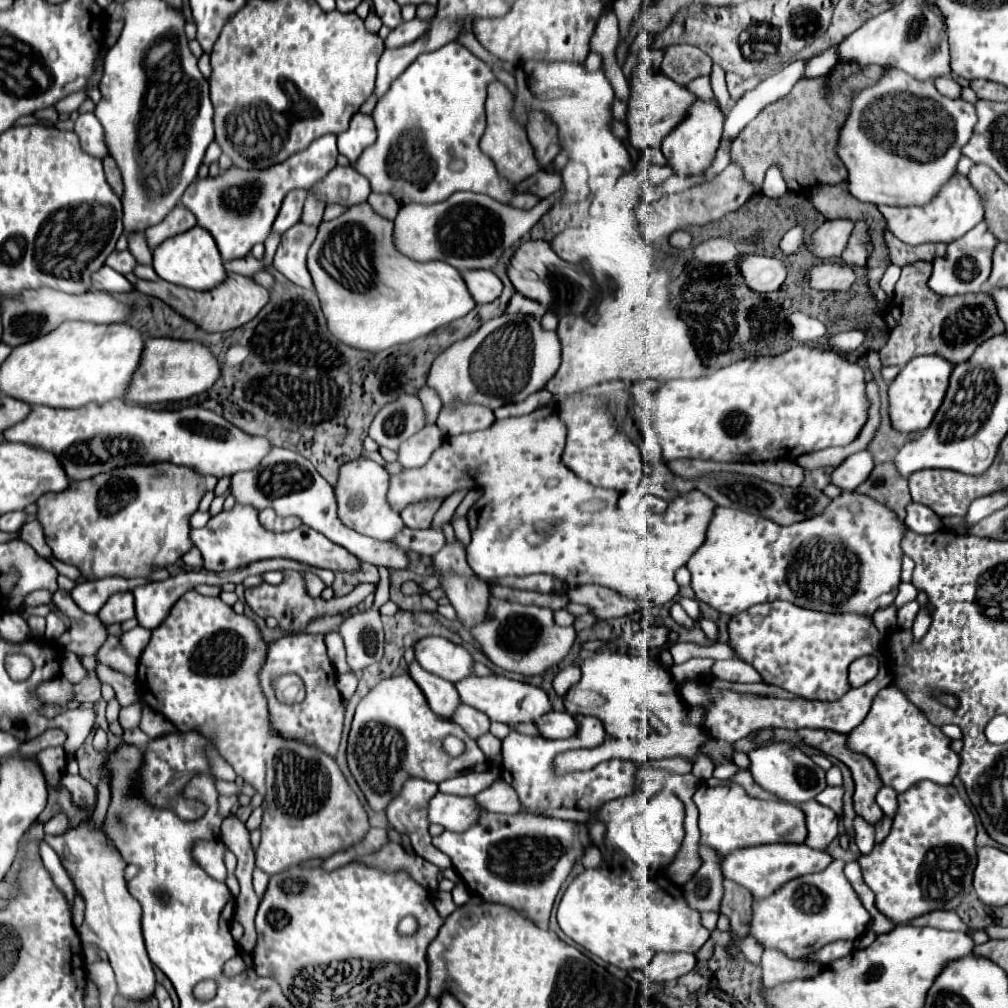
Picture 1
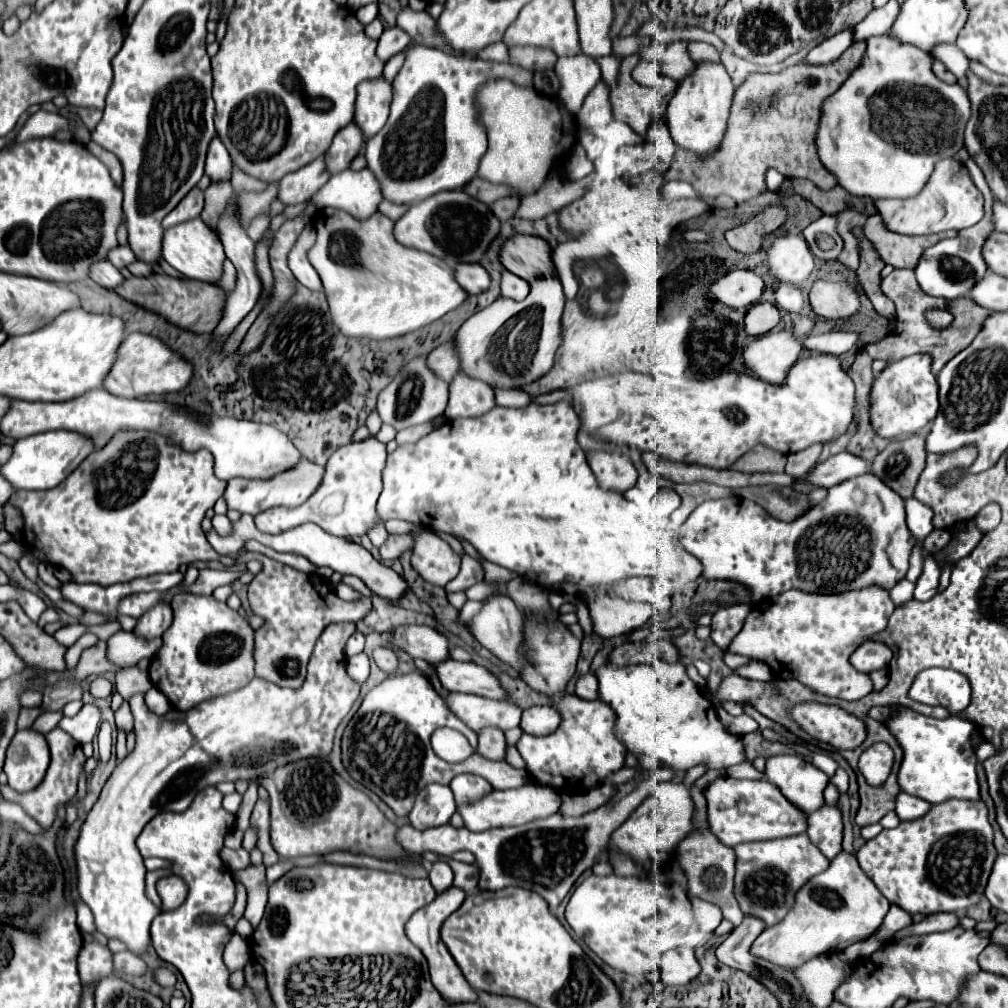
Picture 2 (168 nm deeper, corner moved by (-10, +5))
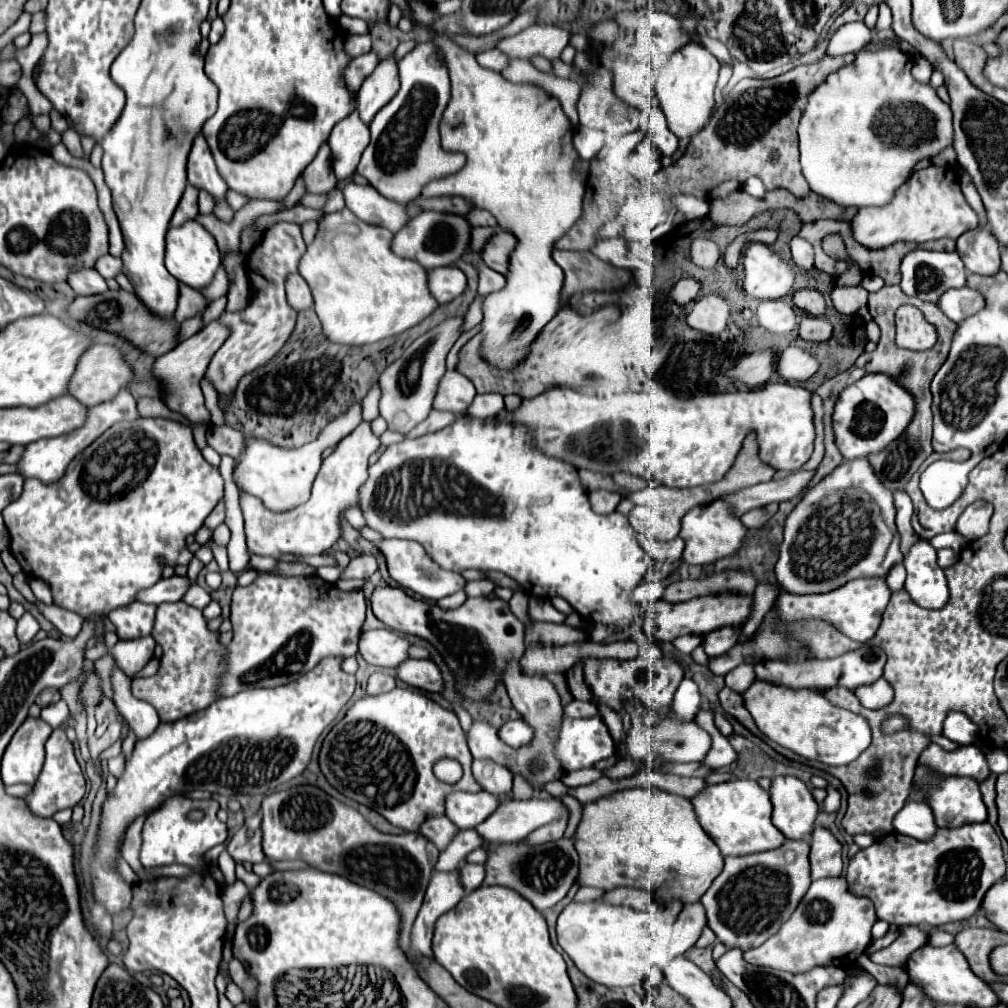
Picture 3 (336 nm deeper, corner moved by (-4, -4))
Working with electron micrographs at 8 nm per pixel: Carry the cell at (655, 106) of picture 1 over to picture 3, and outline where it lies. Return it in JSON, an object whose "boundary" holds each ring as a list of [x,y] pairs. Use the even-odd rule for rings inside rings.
{"boundary":[[[600,65],[596,69],[590,85],[586,83],[582,73],[580,73],[580,81],[582,81],[582,95],[580,95],[580,101],[578,101],[578,113],[580,113],[580,125],[582,127],[592,127],[592,129],[604,131],[608,135],[626,135],[626,133],[632,133],[632,131],[638,129],[642,111],[636,109],[636,107],[630,107],[628,103],[624,103],[620,97],[614,95],[614,89],[612,89],[614,75],[612,75],[610,69]]]}

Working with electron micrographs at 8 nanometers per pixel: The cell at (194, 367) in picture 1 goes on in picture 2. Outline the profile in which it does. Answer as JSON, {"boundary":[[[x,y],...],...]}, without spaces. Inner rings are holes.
{"boundary":[[[128,334],[116,350],[116,366],[104,378],[104,390],[124,398],[140,398],[148,394],[166,394],[182,390],[192,376],[192,366],[174,354],[166,344],[148,334]]]}

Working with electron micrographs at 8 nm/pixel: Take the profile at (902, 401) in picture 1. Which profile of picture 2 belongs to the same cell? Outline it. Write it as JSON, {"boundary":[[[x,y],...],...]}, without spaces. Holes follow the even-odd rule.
{"boundary":[[[914,354],[888,364],[876,378],[870,390],[870,424],[880,438],[898,438],[916,434],[936,418],[938,412],[938,382],[930,372],[930,356]]]}

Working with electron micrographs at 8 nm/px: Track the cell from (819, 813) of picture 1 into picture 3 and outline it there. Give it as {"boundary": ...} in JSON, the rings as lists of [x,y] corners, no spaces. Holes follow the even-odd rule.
{"boundary":[[[814,827],[810,835],[810,863],[812,863],[812,879],[838,877],[842,873],[842,845],[834,837],[834,833],[826,827]]]}

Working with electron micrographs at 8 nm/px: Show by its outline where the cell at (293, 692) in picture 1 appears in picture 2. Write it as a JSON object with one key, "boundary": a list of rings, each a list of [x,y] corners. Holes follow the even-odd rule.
{"boundary":[[[248,552],[246,558],[262,562],[262,570],[248,584],[250,608],[256,616],[264,618],[264,626],[254,632],[256,676],[278,686],[298,688],[306,678],[306,664],[324,628],[334,622],[364,620],[372,610],[372,600],[364,598],[358,602],[344,602],[336,596],[328,578],[298,572],[256,552]]]}

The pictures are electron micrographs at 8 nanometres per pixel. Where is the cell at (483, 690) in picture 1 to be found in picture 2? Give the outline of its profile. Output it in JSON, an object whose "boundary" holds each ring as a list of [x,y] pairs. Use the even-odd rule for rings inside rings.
{"boundary":[[[448,658],[448,662],[442,662],[440,666],[432,664],[432,668],[440,684],[450,692],[466,692],[492,700],[506,698],[506,690],[500,686],[500,682],[478,664],[456,662]]]}

